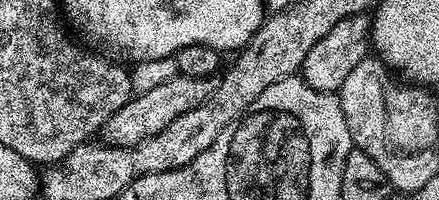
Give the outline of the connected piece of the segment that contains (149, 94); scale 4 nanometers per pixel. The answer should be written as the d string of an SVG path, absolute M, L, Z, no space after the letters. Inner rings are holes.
M176 77L164 80L164 84L156 84L152 88L135 93L130 101L124 104L110 119L102 125L100 138L107 146L135 146L150 136L156 136L176 116L184 116L184 112L195 110L204 100L208 100L212 82L210 78L184 78Z

